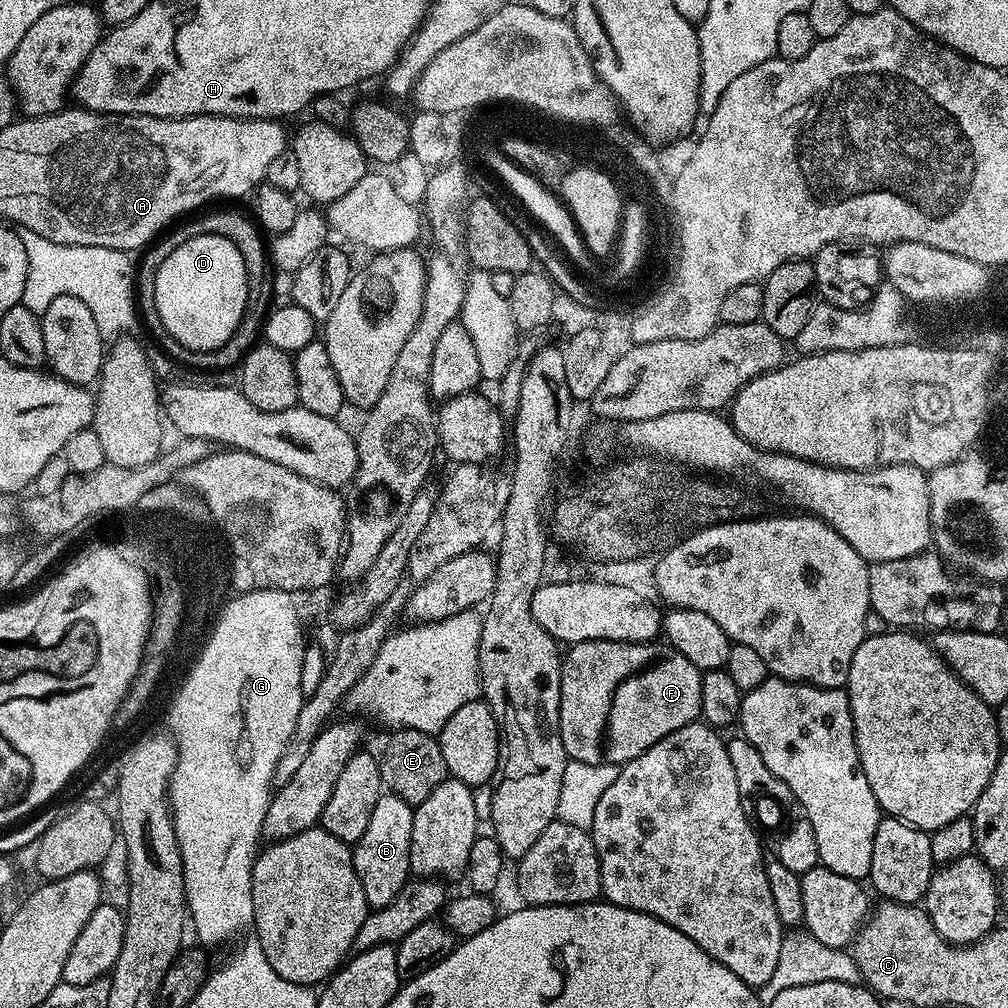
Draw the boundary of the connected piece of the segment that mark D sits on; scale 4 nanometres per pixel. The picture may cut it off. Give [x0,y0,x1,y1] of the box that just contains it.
[154,234,248,352]

